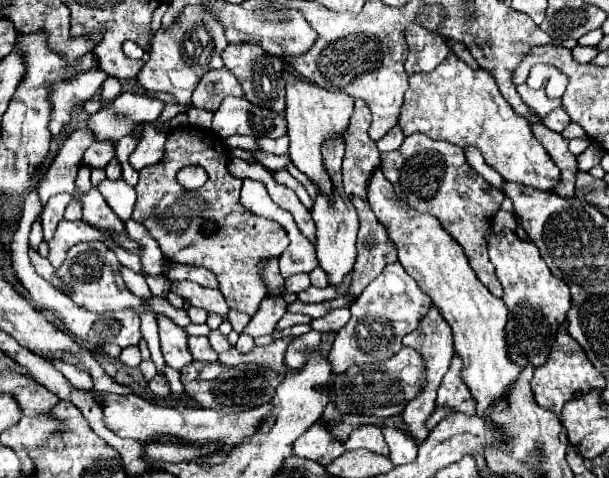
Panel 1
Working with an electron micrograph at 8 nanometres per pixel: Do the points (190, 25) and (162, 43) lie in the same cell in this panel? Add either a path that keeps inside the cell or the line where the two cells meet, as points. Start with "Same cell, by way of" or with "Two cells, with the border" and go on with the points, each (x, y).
Same cell, by way of (176, 33)

